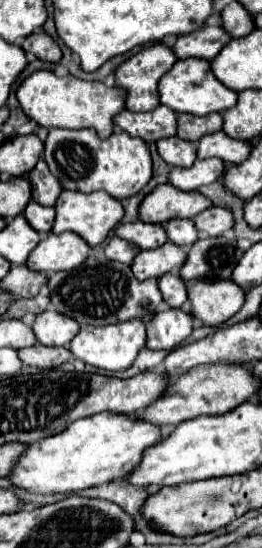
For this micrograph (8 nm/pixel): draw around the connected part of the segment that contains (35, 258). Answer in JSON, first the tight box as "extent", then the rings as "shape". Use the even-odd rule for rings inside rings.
{"extent":[25,234,91,272],"shape":[[[49,234],[29,254],[25,266],[35,272],[73,270],[83,264],[89,250],[91,248],[77,234]]]}

